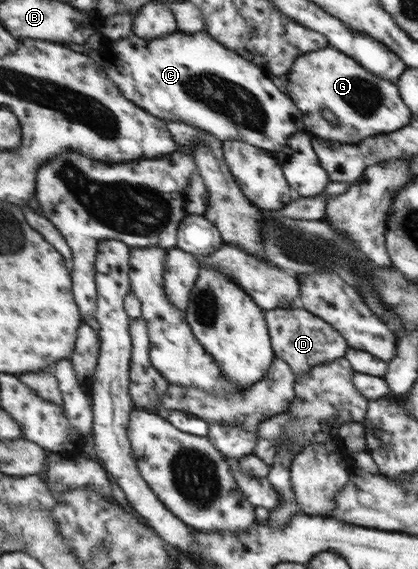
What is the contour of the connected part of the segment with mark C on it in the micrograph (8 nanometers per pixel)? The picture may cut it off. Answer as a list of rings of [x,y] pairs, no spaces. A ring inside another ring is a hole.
[[[178,30],[172,35],[154,39],[132,35],[117,41],[107,37],[103,37],[103,40],[98,49],[87,55],[100,64],[101,69],[119,85],[125,96],[153,116],[163,120],[183,121],[214,134],[223,142],[240,140],[271,153],[287,146],[293,135],[305,132],[303,116],[292,97],[281,92],[260,65],[225,48],[205,30],[196,33],[182,33]]]

